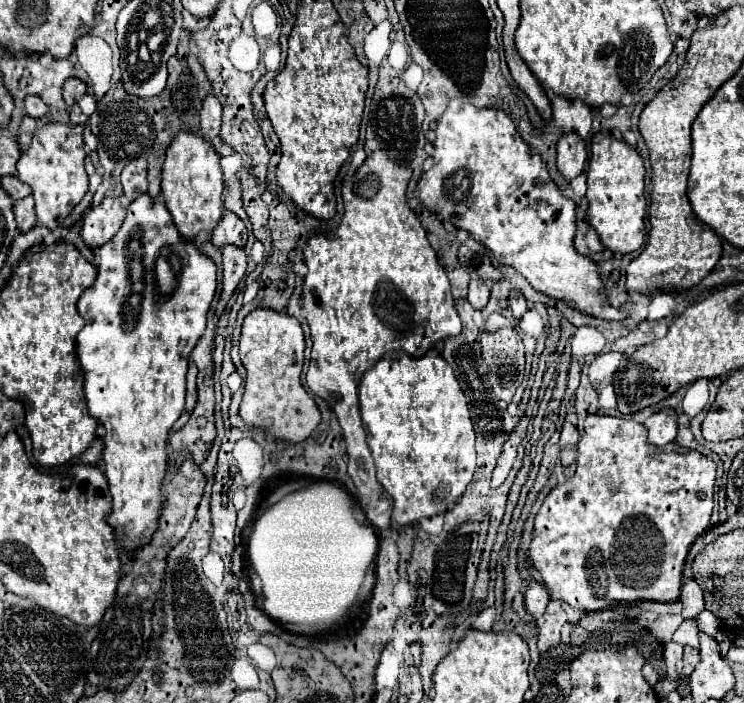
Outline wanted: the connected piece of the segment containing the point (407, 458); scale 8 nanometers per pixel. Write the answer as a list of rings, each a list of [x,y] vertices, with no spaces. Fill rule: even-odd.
[[[431,349],[429,353],[425,353],[421,357],[411,357],[411,355],[403,353],[403,351],[389,351],[389,353],[385,353],[377,361],[377,365],[373,365],[369,371],[365,371],[365,375],[359,381],[359,405],[361,405],[363,427],[367,431],[367,445],[371,449],[371,455],[373,455],[375,467],[377,467],[377,481],[393,497],[393,515],[391,515],[391,519],[395,521],[395,527],[413,525],[421,517],[431,517],[435,513],[443,513],[443,511],[453,509],[453,505],[457,503],[457,499],[467,489],[467,485],[469,485],[469,481],[473,477],[473,471],[475,471],[475,431],[473,431],[473,423],[471,423],[471,417],[469,417],[467,399],[465,399],[465,395],[461,391],[461,385],[455,379],[453,369],[449,367],[449,363],[441,357],[441,353],[437,349]]]

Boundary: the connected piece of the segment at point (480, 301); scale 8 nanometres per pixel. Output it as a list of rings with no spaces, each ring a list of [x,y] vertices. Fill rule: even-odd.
[[[477,275],[471,277],[467,301],[469,301],[475,309],[483,309],[483,307],[487,305],[487,301],[489,301],[489,285],[487,285],[481,277],[477,277]]]

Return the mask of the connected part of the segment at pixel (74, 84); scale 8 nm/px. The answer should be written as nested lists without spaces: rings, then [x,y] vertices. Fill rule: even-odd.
[[[69,77],[69,79],[63,83],[63,99],[65,99],[65,103],[67,103],[69,107],[75,105],[85,93],[87,93],[87,85],[85,85],[81,79]]]

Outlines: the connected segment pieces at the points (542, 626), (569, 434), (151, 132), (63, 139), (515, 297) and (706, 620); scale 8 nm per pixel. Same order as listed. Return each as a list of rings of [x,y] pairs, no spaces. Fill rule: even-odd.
[[[551,601],[547,605],[547,611],[543,615],[541,621],[537,621],[537,647],[539,647],[539,653],[547,653],[551,647],[557,647],[559,645],[559,633],[561,633],[561,627],[567,623],[567,615],[565,611],[561,609],[561,603],[557,601]]]
[[[565,423],[563,425],[563,431],[561,431],[561,441],[559,441],[559,447],[565,449],[567,445],[575,445],[579,441],[579,433],[575,429],[575,425],[571,423]]]
[[[169,67],[167,87],[157,97],[139,99],[139,97],[127,95],[123,85],[115,85],[97,103],[97,109],[91,115],[89,125],[91,125],[93,135],[99,141],[97,155],[99,155],[99,163],[101,163],[105,195],[109,195],[109,197],[121,195],[121,183],[119,183],[121,169],[127,163],[131,163],[133,159],[145,157],[149,161],[149,195],[153,199],[159,197],[159,193],[161,193],[161,165],[165,161],[165,151],[171,145],[173,137],[177,137],[177,133],[181,131],[179,115],[173,111],[173,105],[171,105],[171,89],[177,83],[177,75],[181,75],[181,67]]]
[[[41,123],[31,139],[31,145],[21,151],[17,161],[17,177],[31,185],[35,199],[37,221],[49,229],[55,229],[83,199],[87,193],[87,173],[85,173],[85,151],[83,151],[83,127],[67,123]]]
[[[511,291],[511,295],[509,295],[509,307],[513,311],[513,317],[515,319],[521,319],[521,315],[527,311],[525,297],[519,291]]]
[[[709,611],[699,613],[693,621],[695,621],[697,629],[699,629],[699,631],[705,631],[707,635],[717,635],[717,631],[719,631],[719,621],[717,621],[715,615],[711,615]]]

